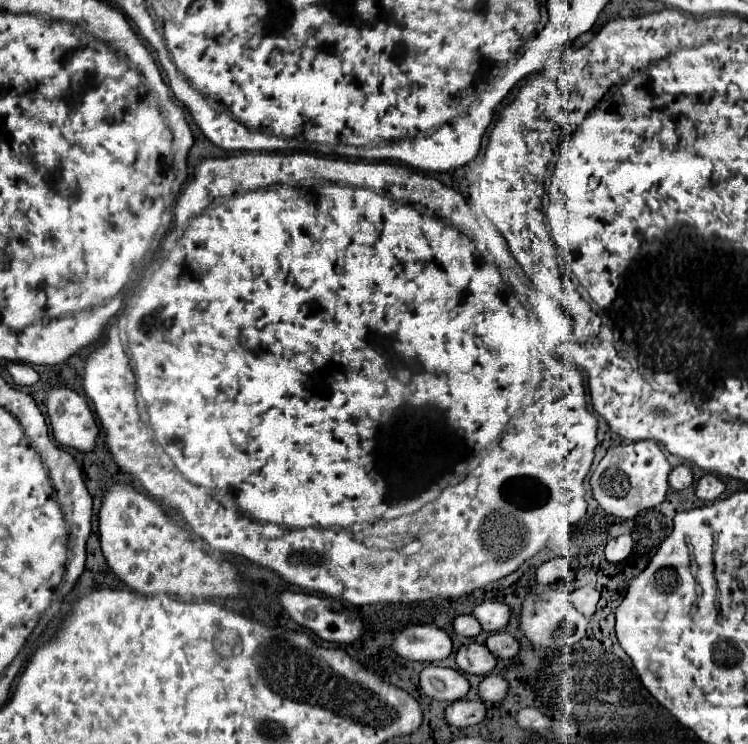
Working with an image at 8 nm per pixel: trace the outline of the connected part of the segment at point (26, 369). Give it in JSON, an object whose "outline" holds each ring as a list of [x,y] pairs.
{"outline":[[[9,364],[7,370],[17,386],[31,386],[39,380],[37,372],[29,364]]]}

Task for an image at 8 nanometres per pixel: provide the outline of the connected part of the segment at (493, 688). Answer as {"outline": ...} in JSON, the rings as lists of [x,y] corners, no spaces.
{"outline":[[[489,674],[481,680],[477,690],[479,690],[479,698],[483,702],[501,702],[507,694],[507,688],[509,688],[509,684],[501,676],[491,676]]]}

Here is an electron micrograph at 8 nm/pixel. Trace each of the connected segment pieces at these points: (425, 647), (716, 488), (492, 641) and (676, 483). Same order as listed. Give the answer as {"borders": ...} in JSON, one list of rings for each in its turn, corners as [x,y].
{"borders":[[[[413,624],[393,636],[393,650],[411,662],[441,662],[451,654],[451,638],[433,624]]],[[[705,474],[699,482],[697,482],[697,496],[701,500],[713,502],[717,500],[725,490],[725,484],[715,476],[715,474]]],[[[507,632],[489,634],[485,646],[489,648],[489,652],[495,658],[515,658],[517,652],[519,652],[519,642],[511,634],[507,634]]],[[[687,464],[673,468],[671,474],[669,474],[669,484],[671,484],[673,490],[683,490],[683,488],[691,486],[691,482],[693,482],[693,472]]]]}

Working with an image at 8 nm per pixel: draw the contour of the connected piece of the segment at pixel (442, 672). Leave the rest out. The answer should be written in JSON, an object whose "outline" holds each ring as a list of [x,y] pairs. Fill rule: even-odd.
{"outline":[[[433,664],[423,668],[419,684],[427,696],[445,702],[461,700],[469,692],[469,682],[461,672]]]}

